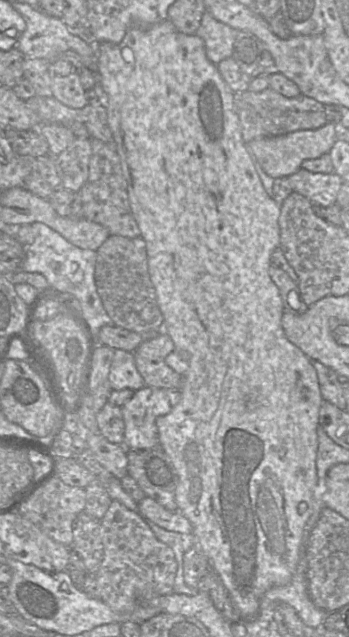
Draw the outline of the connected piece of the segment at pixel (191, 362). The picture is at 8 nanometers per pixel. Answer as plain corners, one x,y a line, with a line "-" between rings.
166,19
150,26
132,26
132,28
127,31
120,43
115,44
111,42
102,42
95,46
97,53
97,71
101,75
101,84
107,94
108,125
111,129
113,139
116,144
116,150
120,158
123,175
127,182
129,203
132,214
140,229
141,237
146,243
148,271
155,288
157,304
164,318
163,332
167,333
174,343
174,350
165,358
165,362
170,368
182,376
180,401
174,406
170,413
159,416
156,419
160,447
170,457
179,477
178,485
175,491
177,511
185,516
192,524
192,534
196,538
196,545
208,558
211,569
220,577
223,585
228,591
235,609
240,615
240,618
244,621
251,620
255,618
259,612
260,599
263,594
273,587
285,586
289,584
294,576
299,562
303,530
307,520
313,512
313,494
318,481
316,471
316,456
318,449
317,426
319,409
323,399
320,392
317,373
312,364
312,361
316,360
310,360
300,348
295,346
287,339
281,324
281,319
284,312
283,301
278,287
275,285
269,275
272,252
280,245
280,227
278,220
281,212
281,205
277,204
275,200
267,194
263,187
262,181
252,161
248,144
245,143
242,137
239,116
234,106
235,92
233,92
224,81
218,71
217,65
213,64
207,58
204,41
199,36
196,34
188,35
178,31
174,24
169,19

